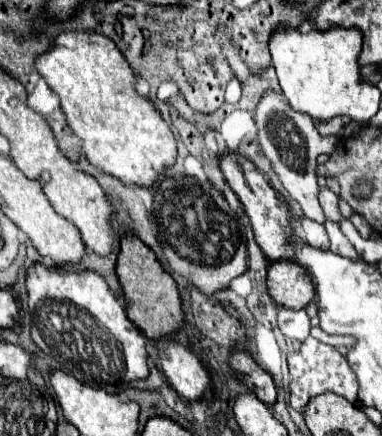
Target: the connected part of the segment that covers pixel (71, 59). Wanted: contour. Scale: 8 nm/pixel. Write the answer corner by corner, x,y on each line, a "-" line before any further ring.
76,30
72,34
60,34
54,38
54,44
40,56
36,56
34,66
46,84
58,94
60,108
66,114
68,126
76,136
82,138
82,150
86,158
104,170
120,178
124,184
152,186
158,174
174,164
176,158
176,140
170,126
164,122
162,114
156,110
154,102
148,96
140,96
136,90
138,74
132,70
124,54
118,50
114,40
106,34

